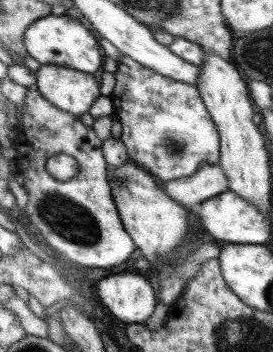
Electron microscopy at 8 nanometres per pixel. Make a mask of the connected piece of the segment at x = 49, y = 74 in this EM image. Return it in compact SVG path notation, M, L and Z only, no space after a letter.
M42 65L36 72L37 91L49 100L57 109L81 116L91 109L95 100L101 95L99 83L90 74L74 71L71 67L59 67L58 65Z

